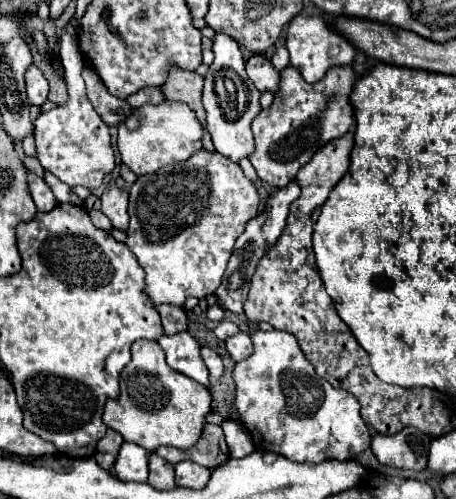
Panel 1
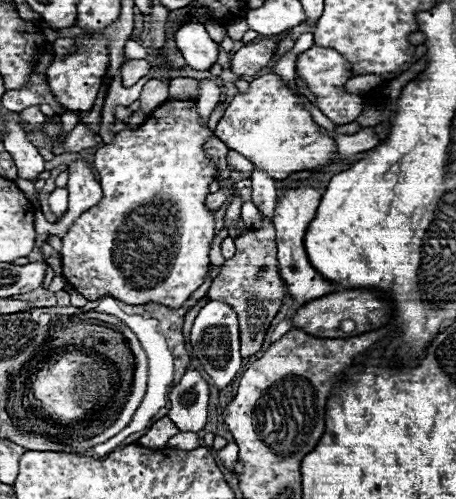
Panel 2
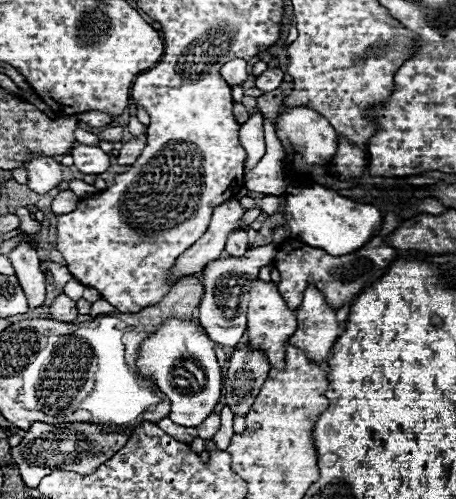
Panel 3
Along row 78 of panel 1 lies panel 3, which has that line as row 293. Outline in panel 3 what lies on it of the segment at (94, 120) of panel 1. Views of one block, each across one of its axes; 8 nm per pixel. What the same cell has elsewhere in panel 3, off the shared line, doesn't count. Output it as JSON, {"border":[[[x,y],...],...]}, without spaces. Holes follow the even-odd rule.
{"border":[[[70,280],[70,282],[64,286],[64,294],[66,294],[66,296],[70,296],[70,298],[76,302],[76,300],[80,300],[80,298],[82,298],[84,288],[86,288],[84,284],[78,284],[76,280]]]}

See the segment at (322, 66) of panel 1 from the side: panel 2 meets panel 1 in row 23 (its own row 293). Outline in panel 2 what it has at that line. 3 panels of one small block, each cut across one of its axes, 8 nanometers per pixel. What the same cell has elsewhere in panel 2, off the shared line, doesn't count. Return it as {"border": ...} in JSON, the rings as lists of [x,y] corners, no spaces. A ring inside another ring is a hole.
{"border":[[[310,180],[298,182],[298,186],[286,186],[280,190],[276,198],[276,208],[274,208],[274,228],[276,228],[276,246],[278,246],[278,266],[280,266],[280,276],[286,280],[288,292],[296,298],[298,304],[306,304],[314,298],[322,298],[328,292],[334,292],[336,286],[318,276],[314,272],[306,252],[304,252],[304,234],[306,228],[314,216],[314,210],[318,208],[322,198],[322,190],[314,188]]]}

